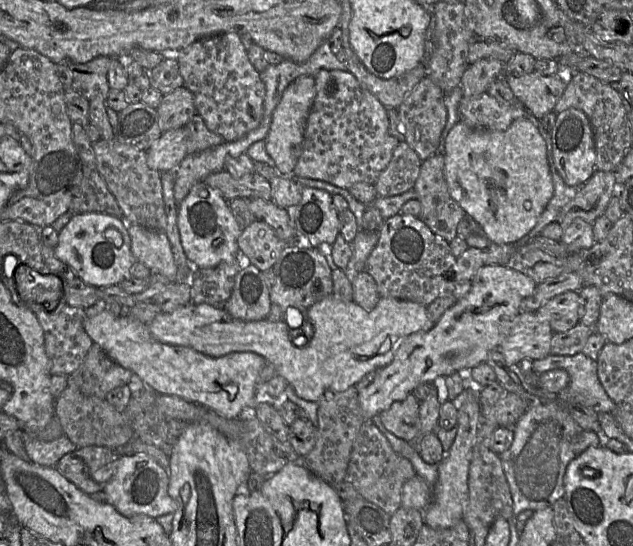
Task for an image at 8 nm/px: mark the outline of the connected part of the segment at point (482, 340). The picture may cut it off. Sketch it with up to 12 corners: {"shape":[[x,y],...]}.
{"shape":[[483,265],[358,391],[365,421],[485,363],[537,283]]}

